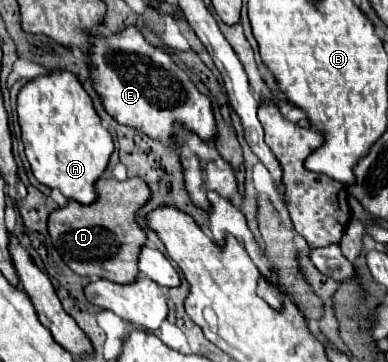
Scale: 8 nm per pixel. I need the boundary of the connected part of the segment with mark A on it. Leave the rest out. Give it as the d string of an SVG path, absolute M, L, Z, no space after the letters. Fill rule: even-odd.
M53 70L29 80L17 94L17 116L33 176L49 188L59 188L69 200L91 204L95 200L93 184L107 168L113 140L101 126L93 100L77 76L65 70Z

